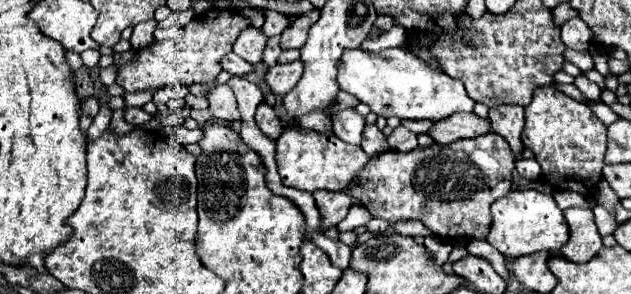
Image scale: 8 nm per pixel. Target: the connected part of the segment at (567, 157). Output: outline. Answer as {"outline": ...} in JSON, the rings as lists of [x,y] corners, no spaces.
{"outline":[[[539,86],[533,100],[525,106],[525,128],[521,140],[525,148],[533,150],[535,160],[543,168],[543,180],[553,190],[573,190],[589,198],[595,194],[597,184],[603,180],[601,168],[607,146],[607,126],[593,114],[593,110],[577,102],[553,86]]]}

